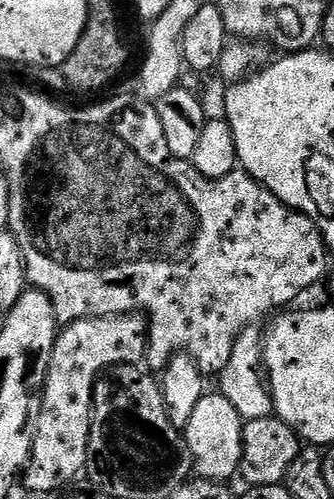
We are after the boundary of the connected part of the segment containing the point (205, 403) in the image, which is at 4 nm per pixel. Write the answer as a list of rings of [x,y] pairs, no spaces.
[[[205,393],[201,397],[189,423],[182,430],[188,451],[192,455],[195,474],[199,478],[221,481],[237,478],[242,461],[242,433],[245,422],[238,409],[234,409],[234,405],[230,405],[224,395]]]

